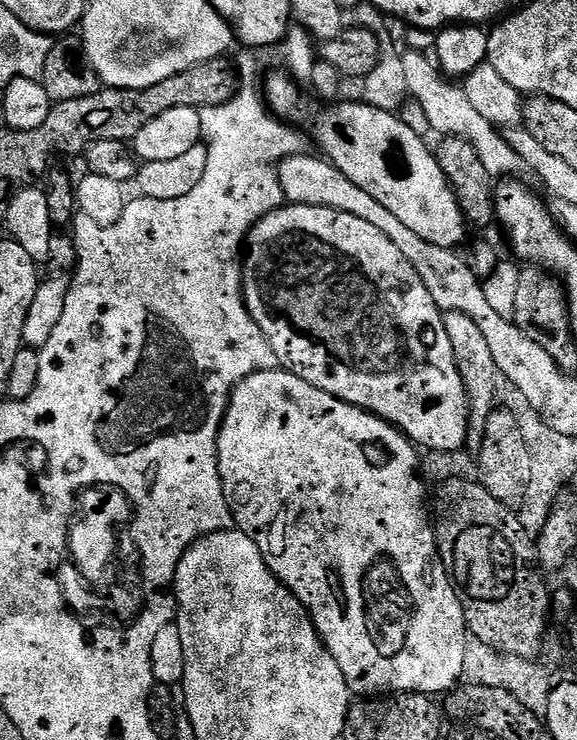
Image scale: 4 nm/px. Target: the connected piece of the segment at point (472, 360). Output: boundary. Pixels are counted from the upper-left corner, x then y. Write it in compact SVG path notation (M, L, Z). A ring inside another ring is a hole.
M461 312L443 313L444 325L446 326L446 338L450 338L450 346L454 350L456 369L460 372L462 382L466 386L468 395L468 430L467 447L472 450L479 449L484 441L484 427L488 421L488 415L497 407L496 391L502 385L502 377L494 358L490 355L490 346L482 335L482 330L466 314Z

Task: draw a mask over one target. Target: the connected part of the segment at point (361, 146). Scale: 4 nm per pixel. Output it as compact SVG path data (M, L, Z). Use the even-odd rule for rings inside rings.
M367 102L344 103L329 103L325 107L328 109L317 118L316 125L312 128L312 136L320 147L319 155L331 160L339 172L346 174L346 178L354 182L354 186L366 190L366 194L371 194L381 206L392 211L409 230L418 234L418 238L426 238L426 242L434 242L434 246L459 249L459 244L464 240L466 221L446 174L442 174L442 166L438 166L433 149L424 145L425 137L410 130L410 126L406 126L406 122L396 112L375 108Z

